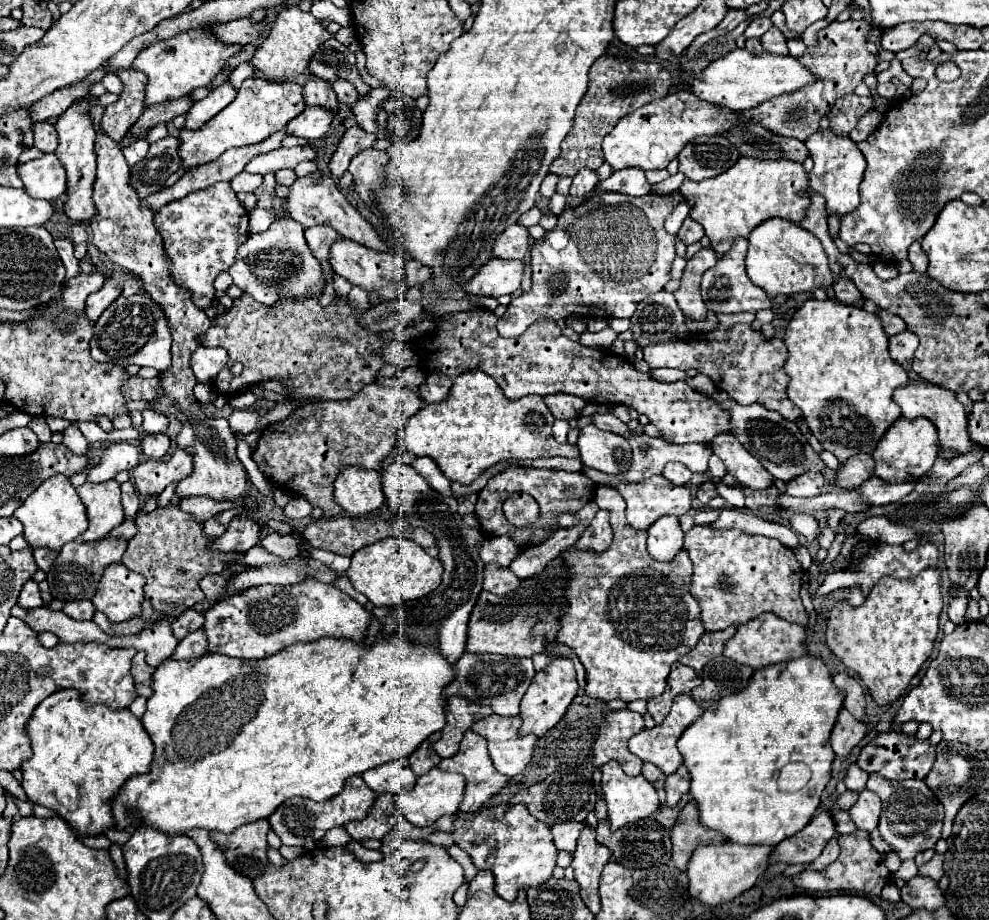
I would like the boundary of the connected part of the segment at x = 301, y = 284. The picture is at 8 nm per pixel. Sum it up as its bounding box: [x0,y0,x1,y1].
[229,173,325,305]

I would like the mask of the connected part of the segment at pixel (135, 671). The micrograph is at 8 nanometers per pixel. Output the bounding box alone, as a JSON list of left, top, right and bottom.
[131,653,153,697]

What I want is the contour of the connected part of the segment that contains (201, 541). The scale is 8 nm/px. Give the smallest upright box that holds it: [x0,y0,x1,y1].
[123,505,241,617]

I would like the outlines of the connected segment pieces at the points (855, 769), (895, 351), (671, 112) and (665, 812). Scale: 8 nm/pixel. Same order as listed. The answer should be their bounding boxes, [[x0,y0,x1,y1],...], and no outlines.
[[843,763,869,791],[889,331,919,369],[603,91,737,169],[655,795,689,829]]

